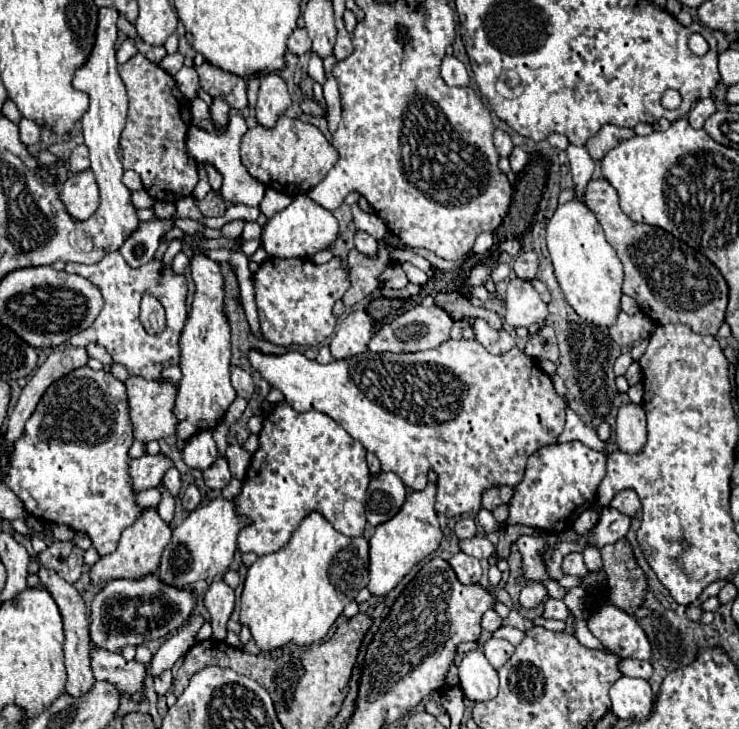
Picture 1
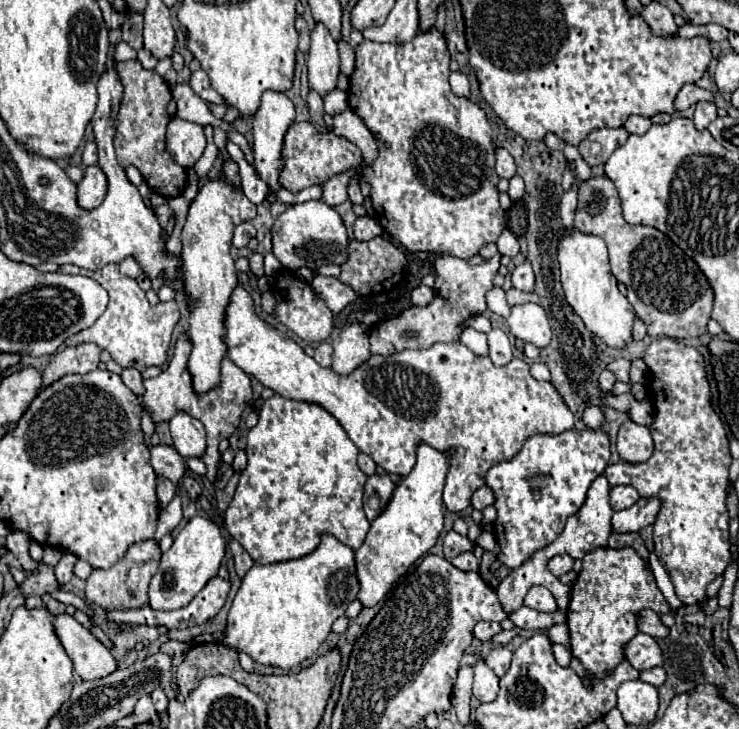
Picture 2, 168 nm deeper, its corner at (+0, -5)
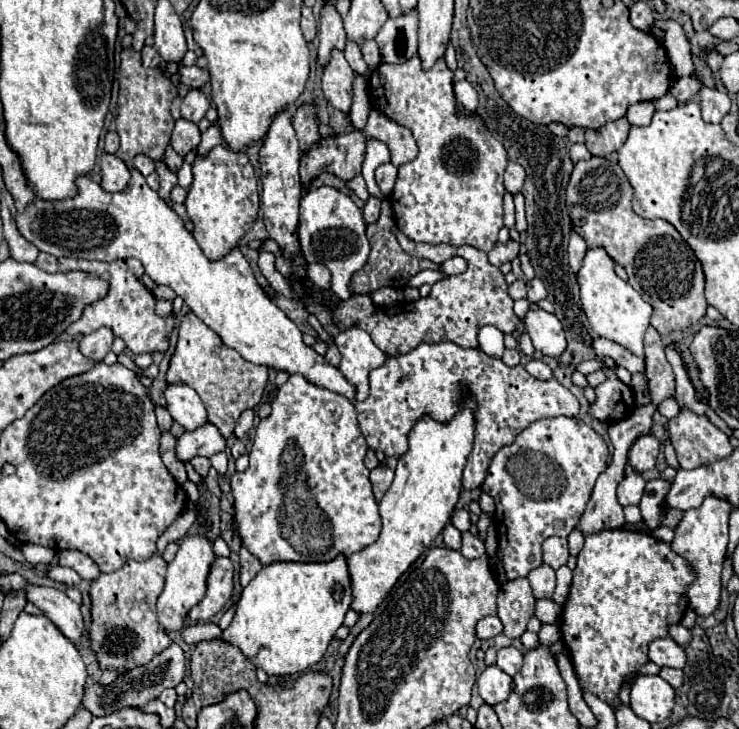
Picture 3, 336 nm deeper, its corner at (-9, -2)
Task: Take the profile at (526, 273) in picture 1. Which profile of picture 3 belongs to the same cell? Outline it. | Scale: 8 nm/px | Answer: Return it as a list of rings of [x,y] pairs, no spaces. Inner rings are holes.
[[[536,277],[536,279],[528,281],[528,301],[538,303],[538,301],[542,301],[542,299],[546,299],[546,287],[544,287],[542,281]]]

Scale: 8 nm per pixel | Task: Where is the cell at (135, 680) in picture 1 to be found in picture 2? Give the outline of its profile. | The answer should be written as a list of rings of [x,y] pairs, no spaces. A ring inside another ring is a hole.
[[[69,614],[55,616],[55,630],[65,652],[73,660],[75,672],[83,680],[97,680],[119,668],[113,654]]]

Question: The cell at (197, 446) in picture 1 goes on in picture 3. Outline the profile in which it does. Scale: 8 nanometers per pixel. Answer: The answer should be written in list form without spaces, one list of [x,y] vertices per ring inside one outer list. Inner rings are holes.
[[[172,383],[164,391],[166,409],[170,411],[172,419],[178,421],[186,431],[198,429],[206,423],[206,409],[200,395],[184,383]]]

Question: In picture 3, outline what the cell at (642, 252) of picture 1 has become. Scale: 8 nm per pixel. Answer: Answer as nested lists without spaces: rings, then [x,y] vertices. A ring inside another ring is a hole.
[[[590,157],[586,161],[578,161],[574,165],[572,177],[566,185],[566,201],[568,201],[572,225],[574,225],[576,233],[580,233],[580,237],[584,237],[584,241],[588,243],[590,249],[594,249],[594,247],[606,249],[606,253],[626,269],[628,283],[642,295],[644,301],[648,301],[654,307],[652,327],[660,335],[666,335],[676,329],[686,329],[690,325],[698,323],[698,319],[702,319],[706,315],[708,303],[704,297],[702,265],[696,259],[694,251],[688,247],[688,243],[674,229],[674,225],[670,225],[664,219],[650,221],[650,219],[642,219],[640,215],[636,215],[632,211],[632,195],[634,195],[634,189],[616,161],[612,161],[608,157]]]

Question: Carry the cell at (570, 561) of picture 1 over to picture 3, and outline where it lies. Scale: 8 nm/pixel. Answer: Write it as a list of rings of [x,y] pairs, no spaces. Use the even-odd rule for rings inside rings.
[[[548,537],[542,545],[542,559],[552,569],[558,569],[560,565],[566,565],[568,561],[568,541],[564,537]]]

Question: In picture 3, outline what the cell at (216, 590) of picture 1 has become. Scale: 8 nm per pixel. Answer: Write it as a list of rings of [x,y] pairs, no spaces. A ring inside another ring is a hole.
[[[216,557],[210,565],[208,573],[208,591],[204,599],[190,609],[190,619],[194,623],[208,621],[214,613],[218,613],[226,601],[232,597],[232,561],[228,557]]]

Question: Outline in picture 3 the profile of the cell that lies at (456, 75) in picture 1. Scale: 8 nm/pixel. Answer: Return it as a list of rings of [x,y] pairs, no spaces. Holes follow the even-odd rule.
[[[466,79],[458,81],[454,85],[454,93],[456,93],[456,101],[458,101],[458,107],[460,107],[460,113],[474,113],[476,111],[478,93]]]

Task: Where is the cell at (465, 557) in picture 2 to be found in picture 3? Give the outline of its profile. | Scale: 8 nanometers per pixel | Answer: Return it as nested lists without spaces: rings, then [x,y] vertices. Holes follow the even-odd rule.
[[[464,531],[462,533],[462,549],[460,553],[466,557],[466,559],[476,559],[476,557],[482,557],[484,555],[484,543],[472,535],[470,531]]]

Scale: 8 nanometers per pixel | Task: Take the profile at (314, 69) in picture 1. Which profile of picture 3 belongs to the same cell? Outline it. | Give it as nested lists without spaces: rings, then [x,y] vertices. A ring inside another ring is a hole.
[[[370,139],[368,141],[368,153],[366,153],[366,159],[364,159],[364,167],[362,167],[362,175],[366,179],[366,185],[368,185],[368,191],[378,197],[378,199],[384,199],[384,195],[380,193],[376,181],[374,181],[374,171],[378,165],[382,163],[388,163],[390,161],[390,151],[384,143],[376,141],[376,139]]]

